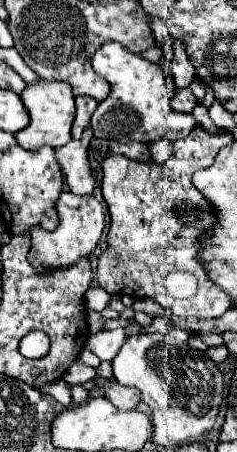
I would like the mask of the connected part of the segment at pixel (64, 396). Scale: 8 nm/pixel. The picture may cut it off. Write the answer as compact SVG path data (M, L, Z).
M50 382L50 384L42 386L40 390L54 396L62 406L70 404L70 386L66 382Z

